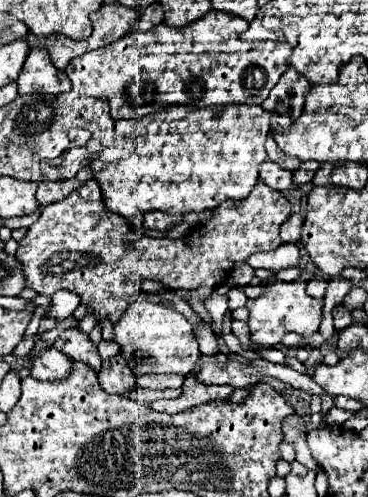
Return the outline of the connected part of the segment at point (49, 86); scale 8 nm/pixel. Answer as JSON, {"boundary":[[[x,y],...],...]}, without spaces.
{"boundary":[[[33,47],[17,77],[19,93],[51,93],[59,95],[71,91],[71,81],[65,71],[59,71],[45,49]]]}

